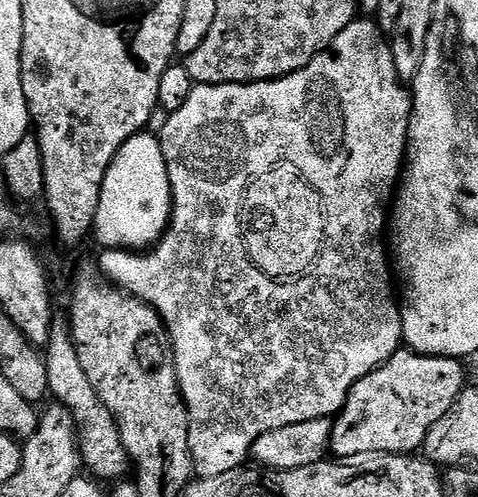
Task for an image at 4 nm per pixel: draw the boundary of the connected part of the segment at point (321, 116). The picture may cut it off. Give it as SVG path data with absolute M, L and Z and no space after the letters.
M358 18L331 42L331 46L320 52L315 59L305 68L281 76L277 80L260 80L254 84L199 84L193 87L187 102L174 112L169 113L169 120L163 126L159 134L163 158L167 162L167 170L171 178L171 194L173 195L173 213L169 216L169 226L165 229L165 235L148 250L126 250L123 248L111 248L102 251L99 271L110 284L128 292L129 295L147 302L161 315L161 321L169 332L169 341L173 343L173 361L177 371L177 385L181 388L181 397L185 399L185 408L189 412L189 449L193 455L193 466L196 475L201 478L227 474L231 470L242 467L250 459L255 438L267 434L271 430L279 430L279 426L291 426L295 422L307 422L311 418L333 418L345 405L345 399L349 392L367 373L380 368L387 359L387 354L398 351L401 334L401 310L399 296L393 293L395 280L391 275L391 256L387 251L387 213L391 208L391 201L395 196L395 189L403 175L403 165L407 159L407 145L409 142L409 119L413 113L413 97L410 89L397 76L395 70L395 58L389 49L389 40L386 33L377 27L369 18Z

